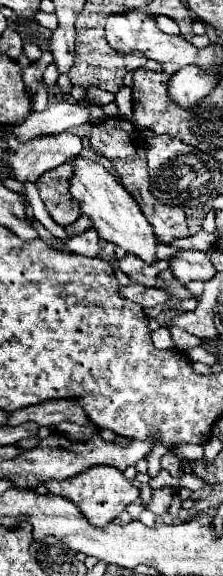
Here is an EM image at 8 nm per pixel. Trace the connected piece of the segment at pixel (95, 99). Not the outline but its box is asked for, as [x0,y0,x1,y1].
[84,87,115,107]

